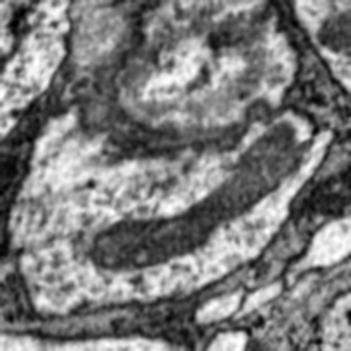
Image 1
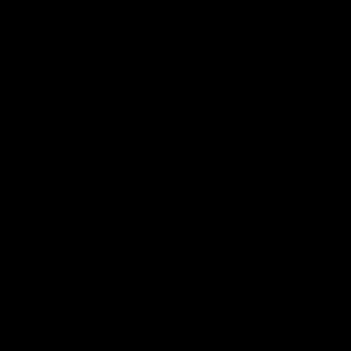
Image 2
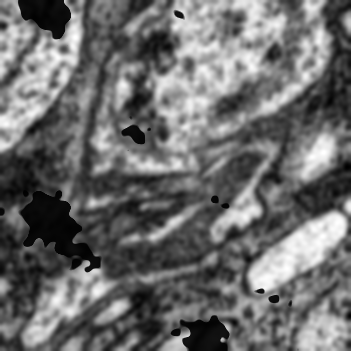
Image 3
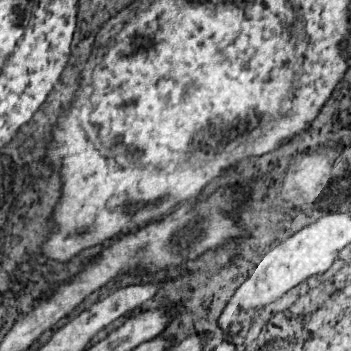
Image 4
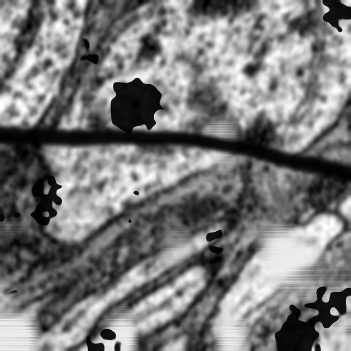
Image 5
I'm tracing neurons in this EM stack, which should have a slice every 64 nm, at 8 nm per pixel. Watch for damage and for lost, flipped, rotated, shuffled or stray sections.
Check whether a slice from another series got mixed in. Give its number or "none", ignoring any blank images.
none

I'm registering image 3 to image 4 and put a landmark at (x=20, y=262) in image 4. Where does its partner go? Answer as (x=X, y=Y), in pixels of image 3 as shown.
(x=31, y=261)

